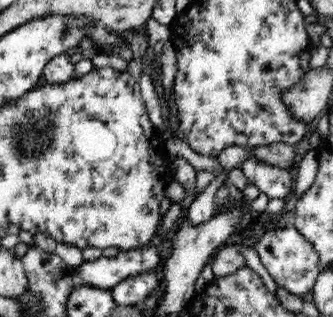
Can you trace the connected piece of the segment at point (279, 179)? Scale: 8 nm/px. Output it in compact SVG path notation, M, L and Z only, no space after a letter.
M256 157L244 161L241 168L248 183L257 186L260 192L265 192L269 199L286 198L293 188L290 170L265 164Z

